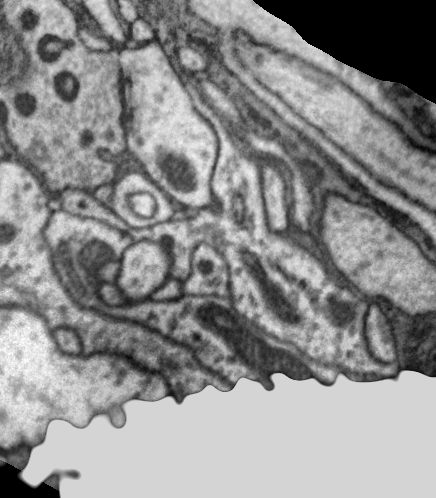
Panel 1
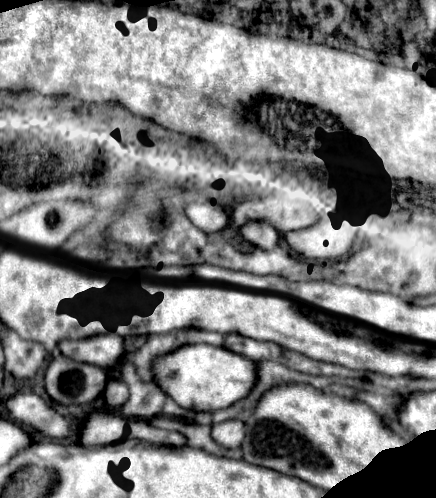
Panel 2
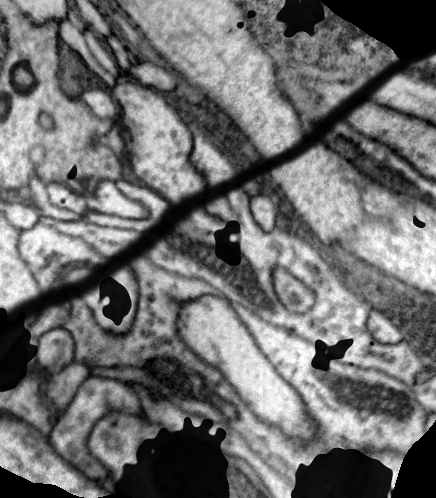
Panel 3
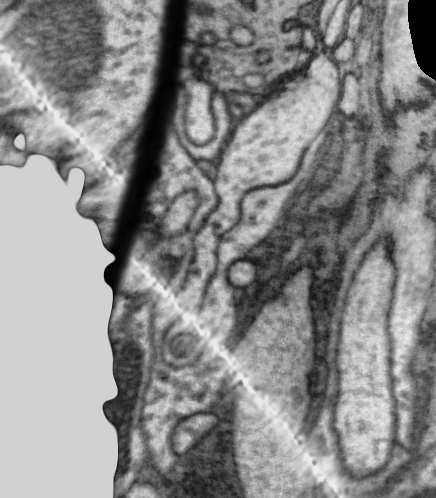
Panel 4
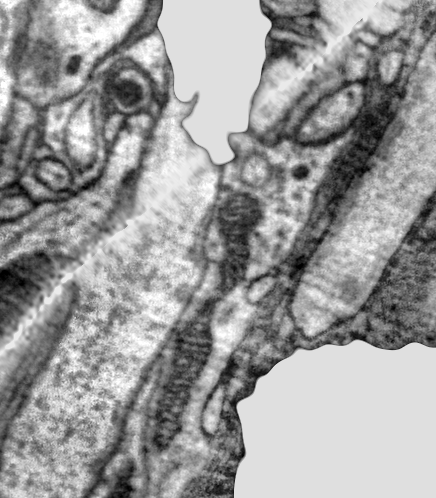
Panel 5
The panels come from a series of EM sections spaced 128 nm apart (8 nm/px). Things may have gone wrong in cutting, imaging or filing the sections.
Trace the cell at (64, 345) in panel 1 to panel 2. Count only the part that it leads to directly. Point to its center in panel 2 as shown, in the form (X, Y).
(207, 377)

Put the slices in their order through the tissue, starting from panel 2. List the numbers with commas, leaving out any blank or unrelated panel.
2, 5, 3, 4, 1

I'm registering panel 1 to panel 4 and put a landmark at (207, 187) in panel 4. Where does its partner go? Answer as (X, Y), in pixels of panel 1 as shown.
(191, 210)

